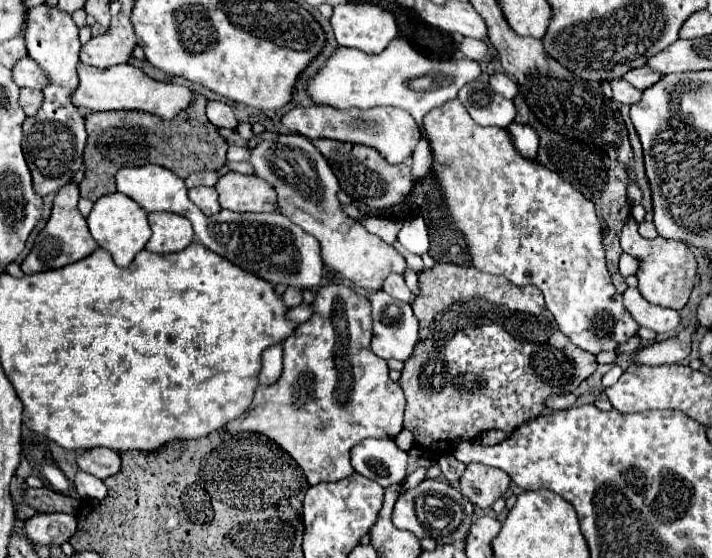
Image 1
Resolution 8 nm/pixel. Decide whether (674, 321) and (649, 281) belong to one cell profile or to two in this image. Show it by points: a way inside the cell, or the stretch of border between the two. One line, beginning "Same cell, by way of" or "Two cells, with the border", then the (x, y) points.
Two cells, with the border (637, 288), (646, 301), (660, 307), (678, 310)

